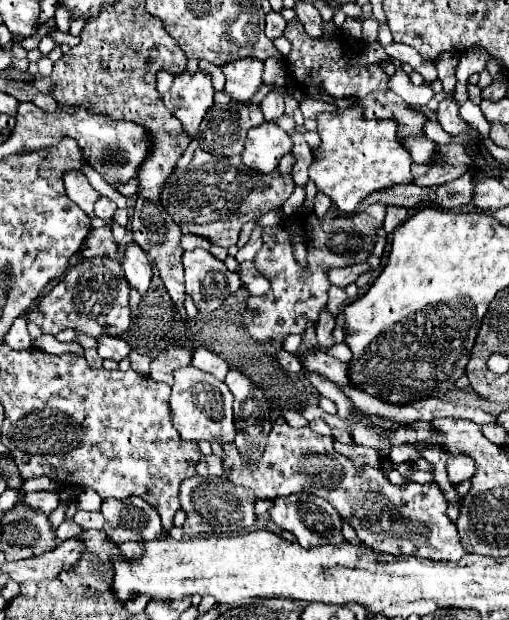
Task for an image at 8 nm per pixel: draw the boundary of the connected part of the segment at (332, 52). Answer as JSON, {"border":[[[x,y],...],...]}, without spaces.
{"border":[[[290,22],[284,30],[284,38],[292,42],[292,52],[286,56],[286,70],[290,80],[300,86],[302,90],[322,90],[330,94],[332,98],[346,98],[346,96],[360,96],[358,104],[364,108],[366,120],[386,120],[394,118],[398,122],[398,134],[404,140],[404,146],[408,148],[412,160],[416,164],[428,164],[438,156],[438,146],[426,138],[424,134],[424,114],[408,110],[408,104],[394,96],[394,92],[388,90],[388,76],[380,70],[378,64],[370,66],[352,66],[350,60],[360,54],[364,44],[344,40],[340,30],[334,28],[332,22],[324,22],[324,40],[314,40],[304,32],[302,22]]]}

